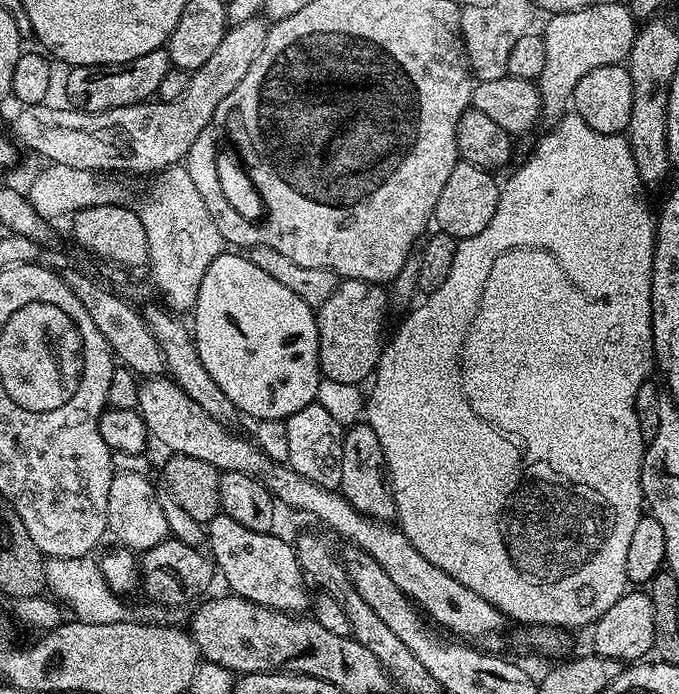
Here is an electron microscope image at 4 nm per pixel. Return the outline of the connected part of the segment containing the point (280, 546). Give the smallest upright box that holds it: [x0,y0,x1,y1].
[206,514,310,614]

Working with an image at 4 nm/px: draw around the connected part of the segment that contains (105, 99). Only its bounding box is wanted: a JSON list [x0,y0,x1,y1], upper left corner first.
[64,47,172,112]

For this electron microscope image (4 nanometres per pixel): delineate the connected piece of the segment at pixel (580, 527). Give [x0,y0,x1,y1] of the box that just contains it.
[366,114,656,628]

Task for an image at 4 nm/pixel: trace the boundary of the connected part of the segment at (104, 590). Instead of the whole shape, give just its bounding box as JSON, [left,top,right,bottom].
[44,556,165,624]

